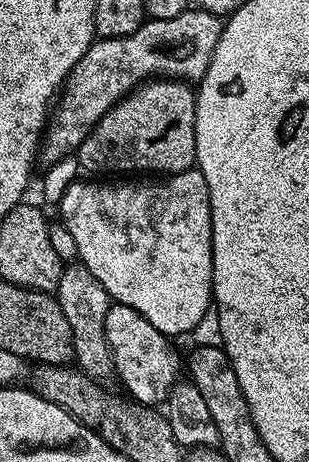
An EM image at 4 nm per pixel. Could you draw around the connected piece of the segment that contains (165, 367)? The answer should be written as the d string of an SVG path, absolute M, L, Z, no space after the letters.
M114 303L108 315L104 315L104 335L108 339L114 373L121 388L140 404L154 407L159 404L157 401L165 402L179 376L178 357L166 334L156 331L156 327L152 327L152 323L148 323L140 311Z

